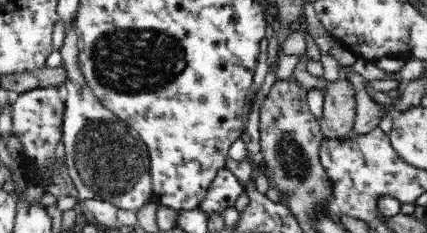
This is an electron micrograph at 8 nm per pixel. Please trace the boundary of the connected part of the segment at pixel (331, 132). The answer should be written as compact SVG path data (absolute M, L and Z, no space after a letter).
M346 79L328 83L323 97L323 116L319 121L325 139L342 139L354 129L356 102L354 87Z

